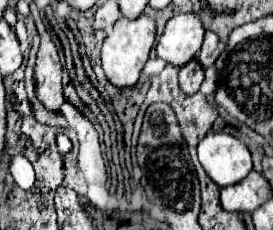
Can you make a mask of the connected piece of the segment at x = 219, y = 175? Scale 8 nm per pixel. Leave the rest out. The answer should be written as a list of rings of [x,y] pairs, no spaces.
[[[222,132],[206,134],[198,146],[198,160],[220,188],[244,180],[252,170],[252,158],[246,144]]]

